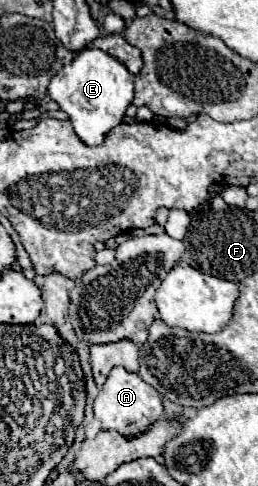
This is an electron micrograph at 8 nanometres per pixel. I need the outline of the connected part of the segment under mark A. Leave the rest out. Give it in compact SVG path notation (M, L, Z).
M117 367L109 373L103 389L99 391L93 403L93 411L95 419L101 421L103 431L117 431L123 437L133 439L149 431L151 425L161 419L163 405L161 405L161 395L149 383L145 383L137 373L127 373L125 369Z

